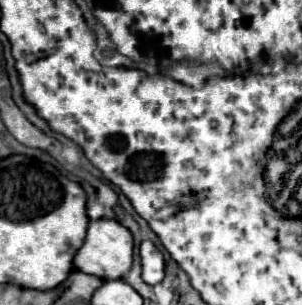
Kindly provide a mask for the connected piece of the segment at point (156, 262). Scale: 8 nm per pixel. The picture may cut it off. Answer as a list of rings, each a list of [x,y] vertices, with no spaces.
[[[143,241],[141,243],[141,277],[145,283],[149,285],[157,285],[163,281],[163,255],[161,251],[151,243],[151,241]]]

